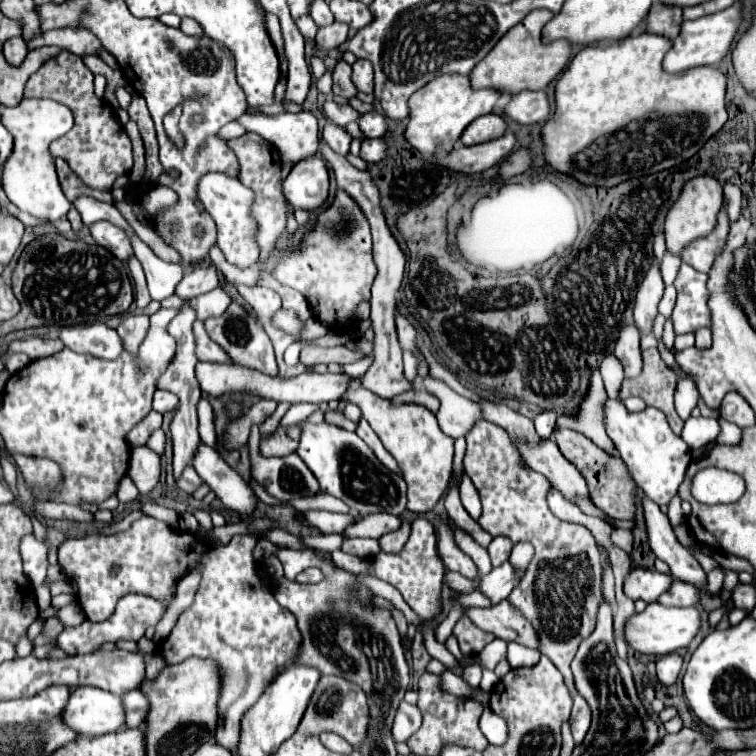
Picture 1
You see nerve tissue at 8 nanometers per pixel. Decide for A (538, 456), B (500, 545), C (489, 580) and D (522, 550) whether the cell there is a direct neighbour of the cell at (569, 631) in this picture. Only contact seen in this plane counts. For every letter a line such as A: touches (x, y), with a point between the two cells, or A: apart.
A: touches (541, 474)
B: touches (505, 537)
C: touches (513, 589)
D: touches (532, 555)

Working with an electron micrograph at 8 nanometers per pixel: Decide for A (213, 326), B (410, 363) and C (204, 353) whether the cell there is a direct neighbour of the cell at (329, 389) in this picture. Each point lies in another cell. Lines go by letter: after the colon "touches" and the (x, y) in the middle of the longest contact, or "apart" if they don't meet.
A: touches (255, 369)
B: apart
C: touches (215, 361)

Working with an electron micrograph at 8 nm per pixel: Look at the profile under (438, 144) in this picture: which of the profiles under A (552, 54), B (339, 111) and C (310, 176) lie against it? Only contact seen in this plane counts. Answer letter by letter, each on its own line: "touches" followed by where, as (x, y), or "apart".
A: touches (484, 88)
B: apart
C: apart

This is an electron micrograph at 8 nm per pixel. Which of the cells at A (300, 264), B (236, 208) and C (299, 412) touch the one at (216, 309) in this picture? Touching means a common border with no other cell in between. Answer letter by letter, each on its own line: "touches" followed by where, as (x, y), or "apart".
A: apart
B: apart
C: apart

